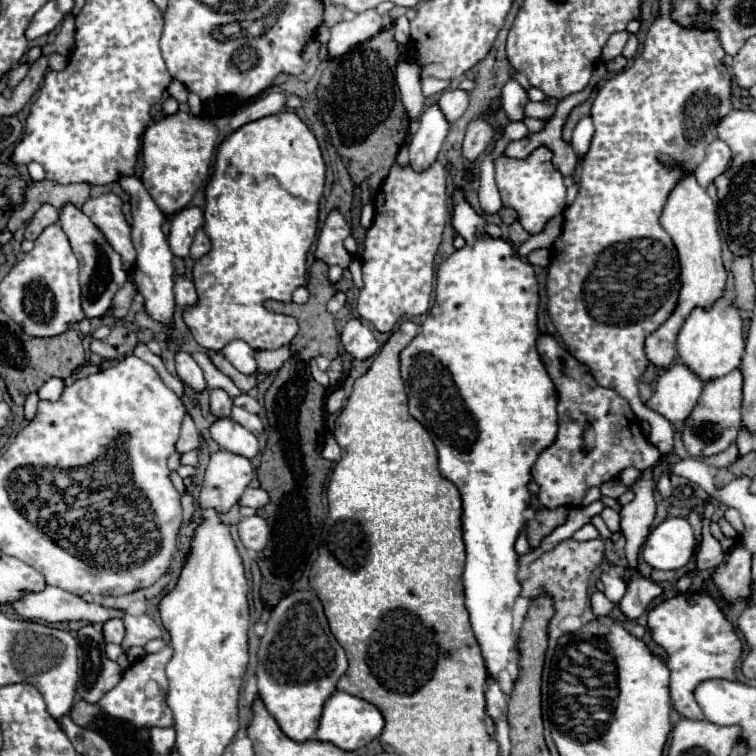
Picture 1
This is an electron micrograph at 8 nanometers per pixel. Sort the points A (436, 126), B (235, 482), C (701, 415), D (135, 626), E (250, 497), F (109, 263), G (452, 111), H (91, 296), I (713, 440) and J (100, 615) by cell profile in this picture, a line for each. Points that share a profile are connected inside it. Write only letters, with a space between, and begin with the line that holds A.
A
B
C I
D
E
F H
G
J

